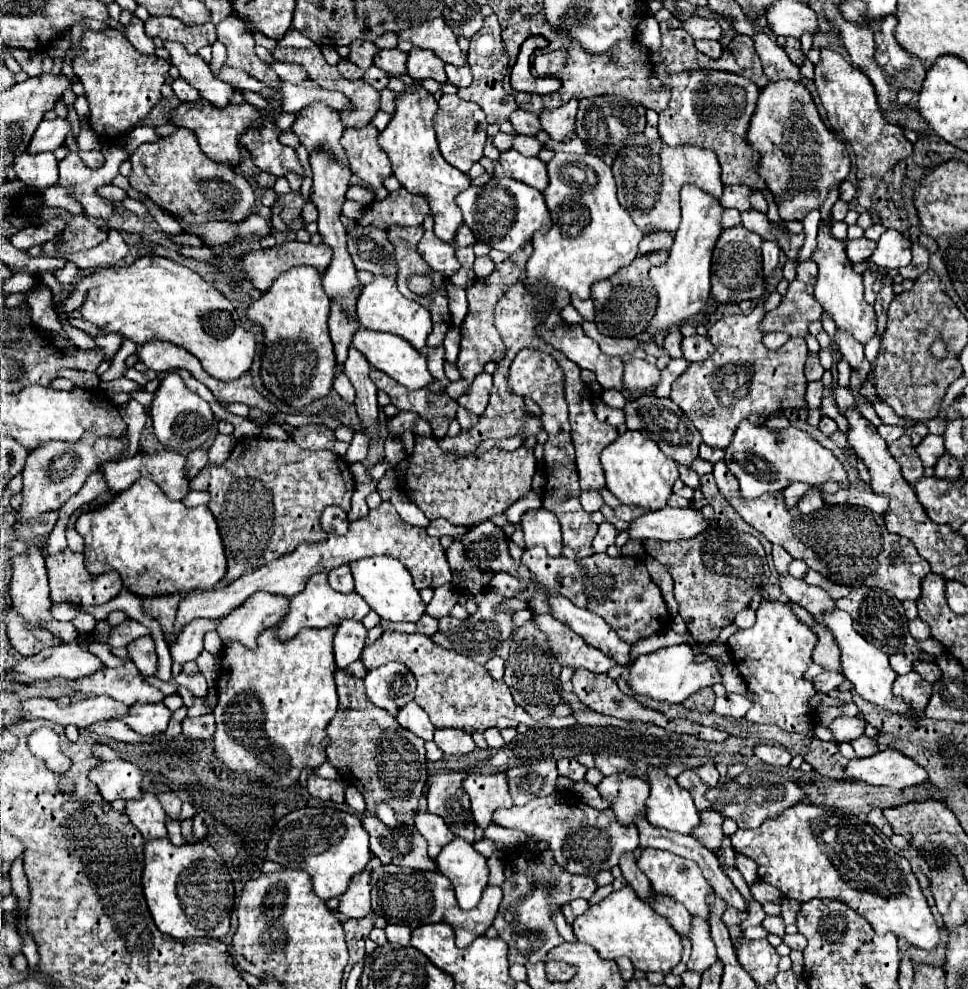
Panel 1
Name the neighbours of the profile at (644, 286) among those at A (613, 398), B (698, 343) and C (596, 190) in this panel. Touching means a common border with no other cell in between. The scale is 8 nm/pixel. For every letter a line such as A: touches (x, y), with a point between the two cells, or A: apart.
A: apart
B: apart
C: touches (612, 275)

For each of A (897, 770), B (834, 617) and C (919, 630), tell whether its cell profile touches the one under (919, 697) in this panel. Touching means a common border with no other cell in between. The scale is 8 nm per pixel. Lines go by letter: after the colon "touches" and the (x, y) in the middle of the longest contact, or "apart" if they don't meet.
A: apart
B: touches (901, 697)
C: apart

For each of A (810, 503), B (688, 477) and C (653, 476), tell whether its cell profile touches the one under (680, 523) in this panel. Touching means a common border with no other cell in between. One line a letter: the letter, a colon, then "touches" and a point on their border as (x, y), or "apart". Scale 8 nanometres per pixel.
A: apart
B: apart
C: touches (657, 508)

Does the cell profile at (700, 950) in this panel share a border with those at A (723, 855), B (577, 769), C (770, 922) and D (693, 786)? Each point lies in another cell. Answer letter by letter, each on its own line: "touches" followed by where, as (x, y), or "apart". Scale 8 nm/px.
A: apart
B: apart
C: apart
D: apart

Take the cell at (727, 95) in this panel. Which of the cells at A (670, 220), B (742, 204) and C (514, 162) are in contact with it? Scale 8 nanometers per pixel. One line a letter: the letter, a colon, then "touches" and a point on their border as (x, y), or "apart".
A: touches (699, 147)
B: touches (740, 184)
C: apart

